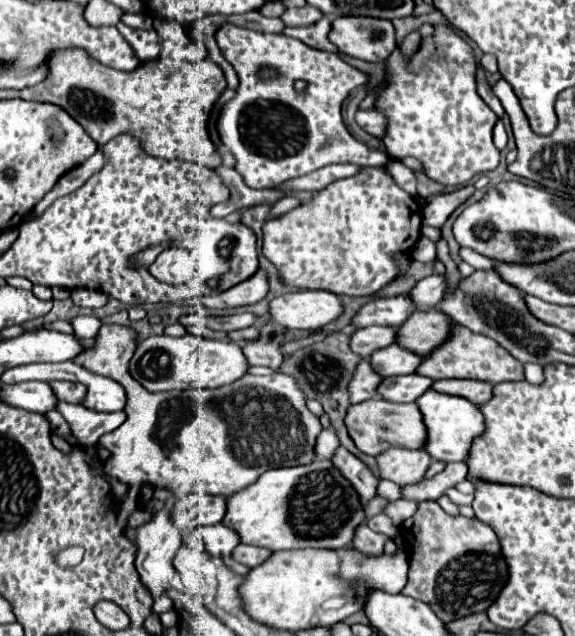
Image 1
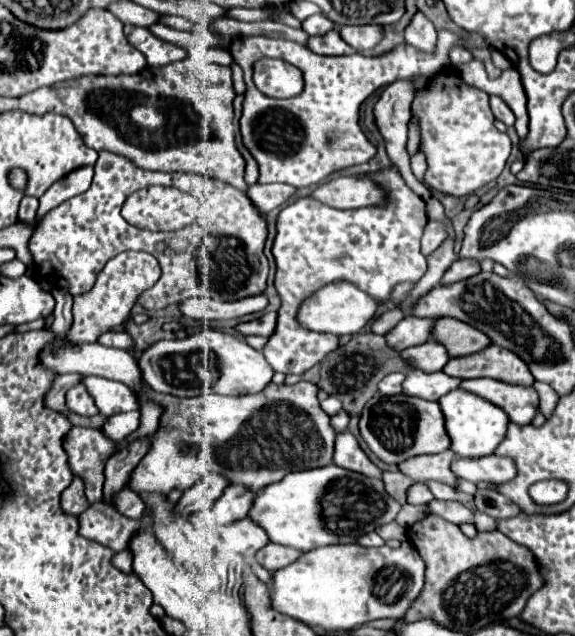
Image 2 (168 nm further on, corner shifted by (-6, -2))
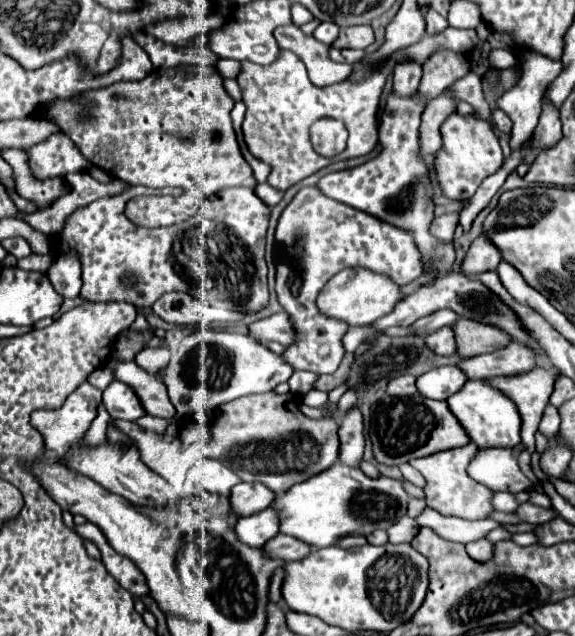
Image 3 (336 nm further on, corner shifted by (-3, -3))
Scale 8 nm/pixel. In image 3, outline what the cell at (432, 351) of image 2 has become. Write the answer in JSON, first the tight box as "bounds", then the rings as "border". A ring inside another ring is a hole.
{"bounds":[427,326,457,356],"border":[[[445,326],[445,328],[429,334],[427,340],[429,340],[429,348],[433,348],[441,356],[449,356],[449,354],[455,354],[457,352],[453,326]]]}

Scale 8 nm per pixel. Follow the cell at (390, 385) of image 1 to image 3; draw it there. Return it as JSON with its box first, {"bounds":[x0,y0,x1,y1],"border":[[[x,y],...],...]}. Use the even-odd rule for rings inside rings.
{"bounds":[417,366,467,400],"border":[[[441,366],[433,372],[425,372],[425,376],[417,378],[419,394],[433,400],[447,400],[451,394],[459,392],[467,382],[465,372],[457,366]]]}

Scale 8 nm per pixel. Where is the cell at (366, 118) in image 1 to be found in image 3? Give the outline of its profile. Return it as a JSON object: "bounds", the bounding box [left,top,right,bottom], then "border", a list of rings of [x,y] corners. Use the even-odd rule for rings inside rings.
{"bounds":[393,60,421,96],"border":[[[401,60],[393,68],[393,76],[393,90],[401,96],[409,96],[409,92],[415,92],[419,88],[421,64],[415,60]]]}

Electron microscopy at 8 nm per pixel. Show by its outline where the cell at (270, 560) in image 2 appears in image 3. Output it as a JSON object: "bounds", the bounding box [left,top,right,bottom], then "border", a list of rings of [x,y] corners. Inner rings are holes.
{"bounds":[265,534,311,562],"border":[[[277,534],[273,540],[269,540],[269,544],[265,544],[265,552],[271,558],[281,558],[281,560],[291,562],[291,560],[305,558],[311,552],[311,546],[293,536]]]}

